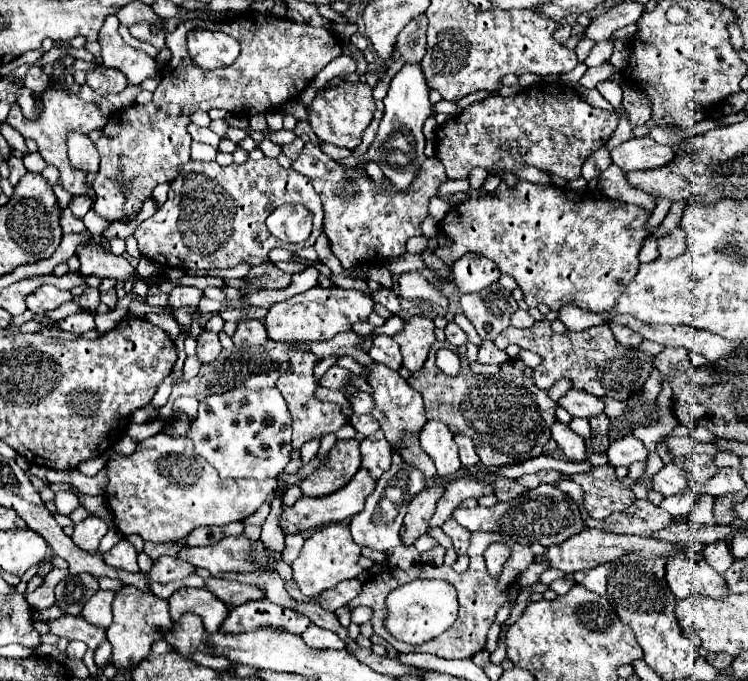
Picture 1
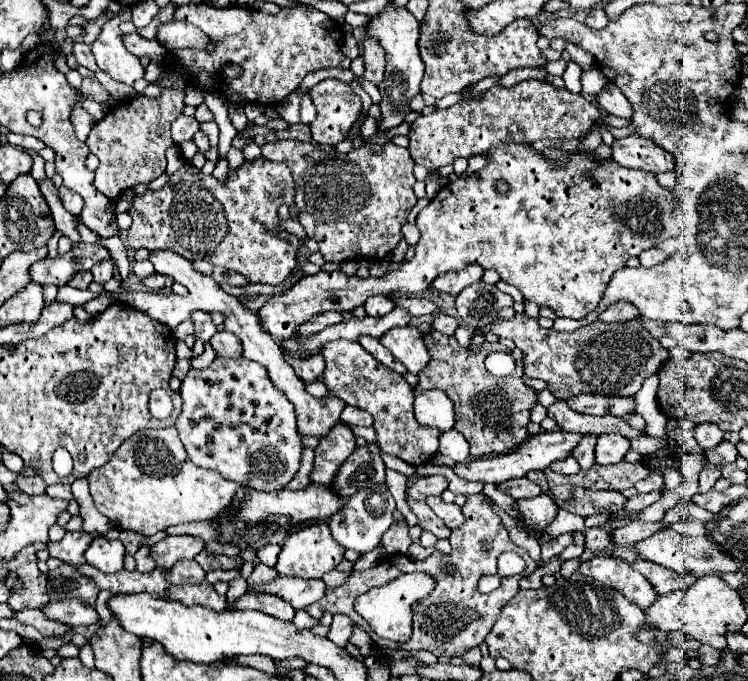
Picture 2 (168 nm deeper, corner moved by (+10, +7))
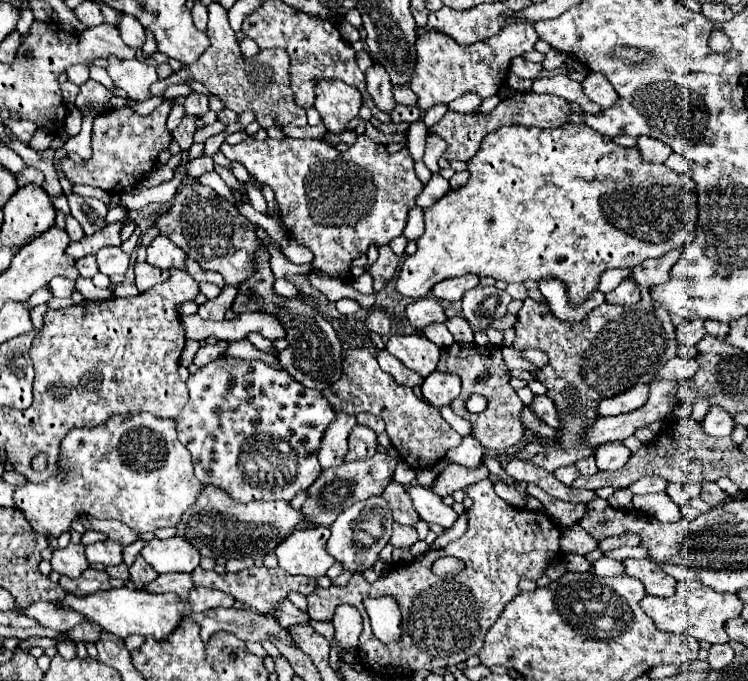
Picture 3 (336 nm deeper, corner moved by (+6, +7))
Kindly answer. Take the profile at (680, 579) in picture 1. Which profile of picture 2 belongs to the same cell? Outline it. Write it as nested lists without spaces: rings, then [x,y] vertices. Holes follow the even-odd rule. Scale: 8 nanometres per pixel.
[[[638,560],[632,564],[634,570],[638,570],[658,594],[668,594],[674,590],[684,588],[684,576],[678,572],[670,572],[668,568],[662,568],[658,564],[652,564],[648,560]]]

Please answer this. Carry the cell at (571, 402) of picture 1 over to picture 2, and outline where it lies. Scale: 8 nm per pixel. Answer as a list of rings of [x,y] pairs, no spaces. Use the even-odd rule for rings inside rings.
[[[580,394],[568,400],[568,406],[582,414],[594,414],[594,416],[618,416],[624,418],[636,410],[636,400],[632,396],[618,398],[618,396],[592,396],[592,394]]]

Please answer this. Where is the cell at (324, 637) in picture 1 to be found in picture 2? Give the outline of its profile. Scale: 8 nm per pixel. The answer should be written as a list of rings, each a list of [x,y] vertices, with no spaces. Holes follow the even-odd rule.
[[[296,610],[296,616],[294,616],[294,624],[298,628],[312,628],[318,624],[318,620],[314,620],[306,610]]]

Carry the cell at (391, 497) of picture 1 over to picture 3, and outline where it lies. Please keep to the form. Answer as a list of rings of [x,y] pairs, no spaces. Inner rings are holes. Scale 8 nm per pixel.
[[[378,496],[378,502],[372,500],[360,500],[356,504],[352,504],[350,508],[346,508],[336,522],[330,526],[332,528],[332,536],[328,540],[328,552],[344,564],[346,570],[350,572],[362,572],[364,568],[372,566],[378,560],[380,550],[388,544],[390,536],[392,536],[392,508],[388,506],[388,500]]]

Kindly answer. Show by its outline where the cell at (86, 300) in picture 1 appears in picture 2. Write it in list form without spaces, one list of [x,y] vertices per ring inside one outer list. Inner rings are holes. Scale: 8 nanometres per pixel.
[[[82,270],[82,272],[76,272],[72,278],[70,278],[70,286],[72,288],[80,288],[80,290],[86,290],[88,284],[92,282],[92,274],[88,270]]]

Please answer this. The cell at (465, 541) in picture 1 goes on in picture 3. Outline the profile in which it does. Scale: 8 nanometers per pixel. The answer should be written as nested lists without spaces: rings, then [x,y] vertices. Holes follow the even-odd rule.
[[[390,482],[388,488],[384,490],[382,494],[388,502],[390,502],[390,508],[394,512],[394,520],[400,522],[400,524],[416,524],[420,520],[414,504],[412,504],[412,498],[408,494],[408,490],[398,484],[398,482]]]

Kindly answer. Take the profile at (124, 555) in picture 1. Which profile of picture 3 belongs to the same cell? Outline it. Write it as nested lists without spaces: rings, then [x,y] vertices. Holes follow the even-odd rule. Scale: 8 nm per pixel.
[[[106,538],[102,542],[86,546],[86,558],[90,564],[102,564],[102,566],[114,566],[122,562],[122,550],[124,546]]]

